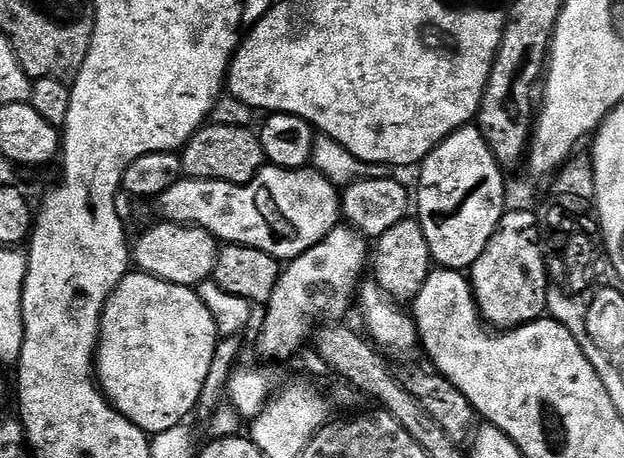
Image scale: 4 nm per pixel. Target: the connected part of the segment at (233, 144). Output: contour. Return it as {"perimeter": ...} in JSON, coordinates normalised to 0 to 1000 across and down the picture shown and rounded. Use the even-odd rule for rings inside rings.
{"perimeter":[[[329,271],[293,319],[288,365],[301,391],[332,395],[367,395],[377,404],[397,404],[418,369],[425,367],[426,345],[421,317],[409,288],[402,290],[391,273]]]}

